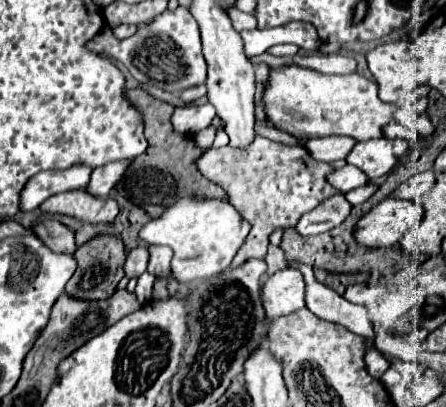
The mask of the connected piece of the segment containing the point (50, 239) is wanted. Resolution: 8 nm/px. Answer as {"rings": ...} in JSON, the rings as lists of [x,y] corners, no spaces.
{"rings":[[[44,219],[44,221],[36,223],[32,229],[52,251],[58,251],[58,253],[76,251],[74,231],[68,229],[64,223],[60,223],[58,219]]]}

